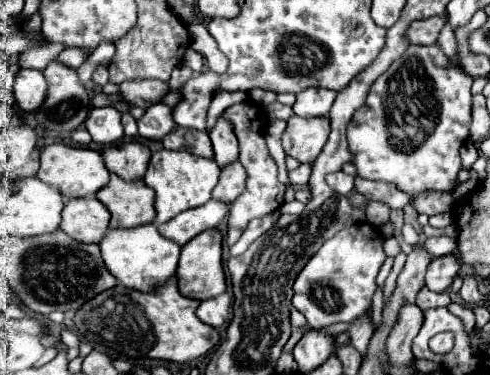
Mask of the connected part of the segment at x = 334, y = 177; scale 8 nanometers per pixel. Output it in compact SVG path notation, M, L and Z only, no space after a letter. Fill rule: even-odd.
M333 172L333 174L327 176L327 184L329 184L335 192L347 196L347 194L353 190L353 176L347 176L347 174L343 174L343 172Z

